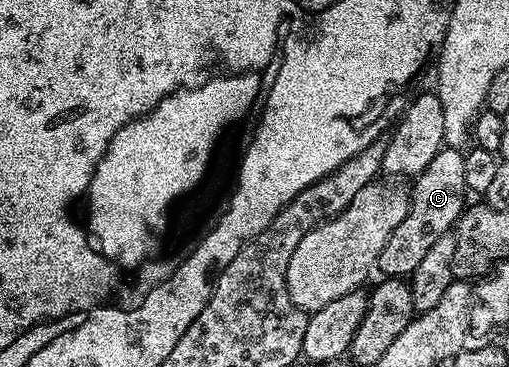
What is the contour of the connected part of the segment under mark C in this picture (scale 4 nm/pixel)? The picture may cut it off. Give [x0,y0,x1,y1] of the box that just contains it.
[376,148,467,278]

